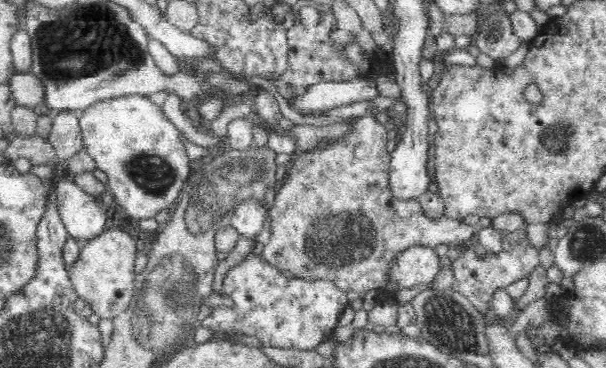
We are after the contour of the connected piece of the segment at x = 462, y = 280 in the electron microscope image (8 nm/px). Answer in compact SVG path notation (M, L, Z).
M513 243L511 249L508 251L503 250L497 255L488 252L485 259L480 259L472 248L467 245L463 246L462 256L451 263L455 274L452 289L465 296L472 303L472 306L483 315L491 311L490 300L497 289L505 289L515 281L525 277L528 278L534 267L541 264L539 252L532 246Z

